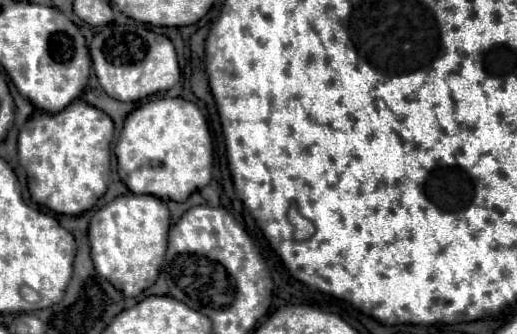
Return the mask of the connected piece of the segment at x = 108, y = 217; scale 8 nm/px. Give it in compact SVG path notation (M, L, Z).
M119 195L111 203L103 205L89 223L91 259L99 275L113 283L127 297L137 297L143 289L151 287L157 279L163 255L167 253L169 209L153 195Z

